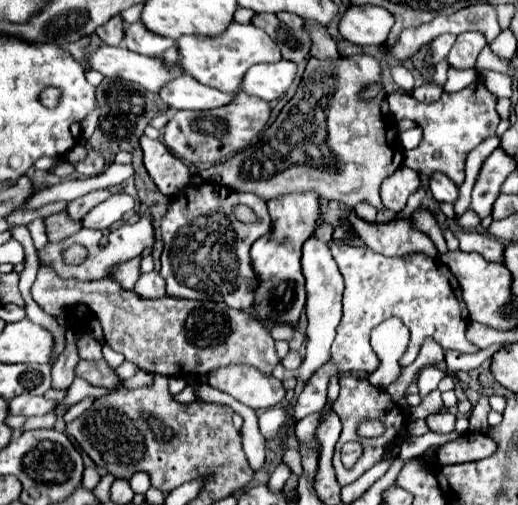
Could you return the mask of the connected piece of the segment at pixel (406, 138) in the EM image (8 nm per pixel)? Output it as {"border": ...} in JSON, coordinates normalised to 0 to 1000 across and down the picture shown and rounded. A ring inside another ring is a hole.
{"border":[[[799,251],[799,255],[792,255],[792,259],[772,263],[768,275],[772,275],[772,283],[776,283],[780,295],[799,295],[799,291],[807,291],[811,279],[815,279],[815,259],[811,259],[811,251]]]}

